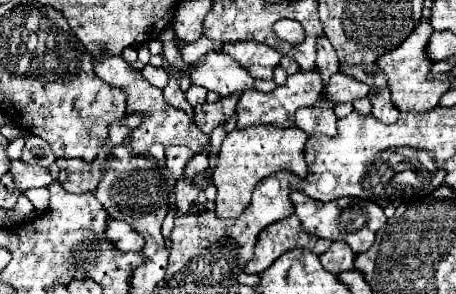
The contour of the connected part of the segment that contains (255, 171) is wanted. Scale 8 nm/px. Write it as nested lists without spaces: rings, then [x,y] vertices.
[[[249,126],[245,130],[233,130],[225,136],[221,152],[217,156],[217,166],[213,170],[213,184],[217,186],[217,216],[219,218],[239,218],[243,208],[247,208],[251,200],[251,192],[255,186],[277,172],[291,172],[299,178],[307,176],[307,164],[303,156],[303,146],[307,142],[307,134],[293,128],[275,128],[275,126]]]

